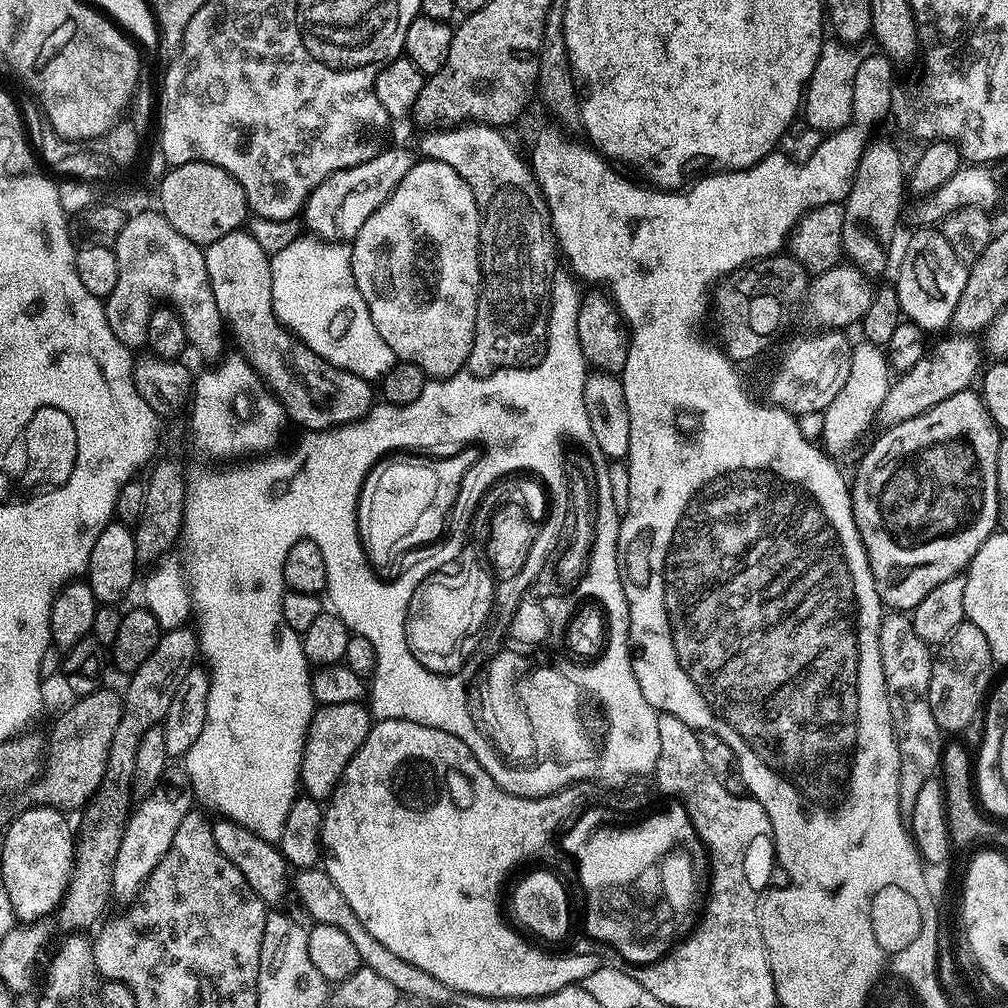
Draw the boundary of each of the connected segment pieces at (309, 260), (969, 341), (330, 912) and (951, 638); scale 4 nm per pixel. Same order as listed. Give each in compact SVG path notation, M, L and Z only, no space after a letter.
M319 238L307 239L292 240L285 248L271 253L272 309L276 319L299 343L314 354L318 354L326 363L369 382L383 380L398 361L394 350L390 350L390 346L386 346L386 342L382 339L382 334L378 334L378 326L374 318L370 318L366 298L362 298L354 282L351 247L344 242L327 242Z
M951 334L945 340L929 347L927 352L910 371L901 373L890 385L888 394L879 410L879 419L891 426L898 422L908 421L926 410L938 406L938 402L946 402L950 394L967 392L973 387L972 379L977 379L981 371L980 344L975 335Z
M323 867L301 868L295 875L293 880L291 877L290 888L291 891L292 888L296 891L301 906L308 911L309 921L326 926L338 926L338 930L342 930L342 934L346 934L346 938L350 938L350 942L354 942L363 967L374 970L374 974L380 975L381 978L388 979L399 990L401 997L408 999L409 996L410 999L421 1000L424 1004L447 1002L448 996L450 997L450 989L445 984L438 982L438 978L426 974L426 970L418 970L418 966L398 958L398 954L394 954L394 950L386 950L386 946L382 946L382 942L378 942L378 938L374 938L374 934L370 934L370 930L366 930L366 926L362 926L362 922L354 914L354 910L350 910L350 902L346 902L346 894L342 894L342 890L338 890L338 886L328 877L328 873Z
M960 624L944 639L943 644L935 649L928 697L934 722L938 722L941 732L960 734L974 714L982 709L994 683L992 671L994 665L990 642L986 642L982 630L978 630L978 626L973 624Z

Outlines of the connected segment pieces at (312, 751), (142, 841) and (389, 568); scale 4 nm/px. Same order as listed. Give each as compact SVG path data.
M360 702L325 704L311 713L308 722L308 737L304 739L300 763L300 784L307 795L314 800L327 801L333 790L339 786L350 758L354 758L362 742L366 742L373 723L369 709Z
M165 783L155 788L153 793L141 799L131 809L130 815L124 826L122 842L118 846L118 858L114 858L112 867L112 900L128 900L132 902L140 895L140 890L150 878L154 866L162 862L166 850L170 850L170 842L174 842L174 834L182 818L193 811L194 796L187 787L179 788L176 784Z
M471 451L453 452L456 453L445 460L407 460L404 457L407 455L400 454L381 460L368 471L360 488L360 503L356 505L356 531L377 576L395 577L398 572L395 564L407 552L431 540L439 541L445 535L446 521L457 503L460 484L474 463L474 456L468 453Z

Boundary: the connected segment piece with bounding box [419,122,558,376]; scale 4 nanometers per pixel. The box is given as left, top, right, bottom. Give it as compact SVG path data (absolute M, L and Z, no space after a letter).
M463 122L428 130L420 140L421 157L446 162L458 170L460 177L470 186L474 202L480 211L480 297L476 307L476 333L470 350L467 371L474 376L488 376L503 368L532 366L544 355L548 346L548 314L552 278L557 275L557 246L548 218L545 202L531 167L512 149L499 127L490 124Z

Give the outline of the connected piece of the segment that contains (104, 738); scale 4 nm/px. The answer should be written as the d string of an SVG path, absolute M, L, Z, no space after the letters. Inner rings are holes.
M97 687L96 691L73 699L72 708L57 718L52 738L50 736L48 740L46 765L34 785L41 805L61 810L80 808L92 795L95 797L101 791L104 772L108 769L110 742L124 713L121 693L104 687Z

